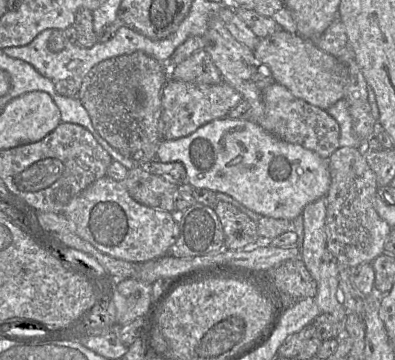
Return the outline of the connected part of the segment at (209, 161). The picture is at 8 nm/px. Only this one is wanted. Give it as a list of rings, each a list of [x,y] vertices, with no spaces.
[[[216,119],[189,136],[163,139],[156,157],[162,163],[181,162],[193,188],[225,193],[253,212],[274,219],[293,221],[308,204],[326,197],[331,184],[328,159],[272,136],[251,120]]]

